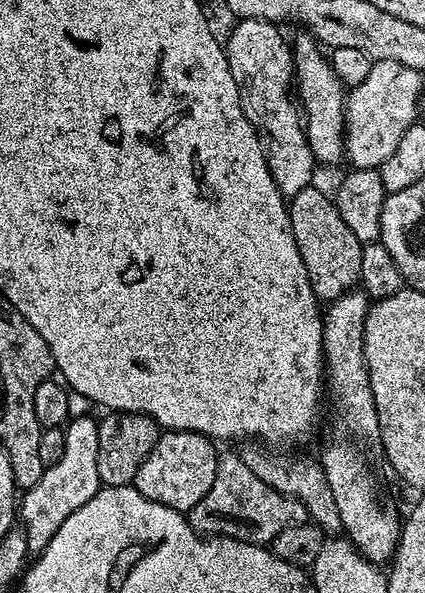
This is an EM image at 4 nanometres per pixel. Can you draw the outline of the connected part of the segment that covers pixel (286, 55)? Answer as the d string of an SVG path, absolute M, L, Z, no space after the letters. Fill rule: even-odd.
M239 19L232 29L231 36L225 39L225 50L229 69L233 73L233 81L237 81L239 104L243 116L255 127L255 132L263 141L263 150L267 152L269 173L273 173L273 181L277 181L277 189L284 197L292 197L306 187L312 186L317 168L317 160L311 151L305 130L305 119L301 107L293 98L293 76L295 60L290 42L283 40L283 35L276 24L264 19Z

